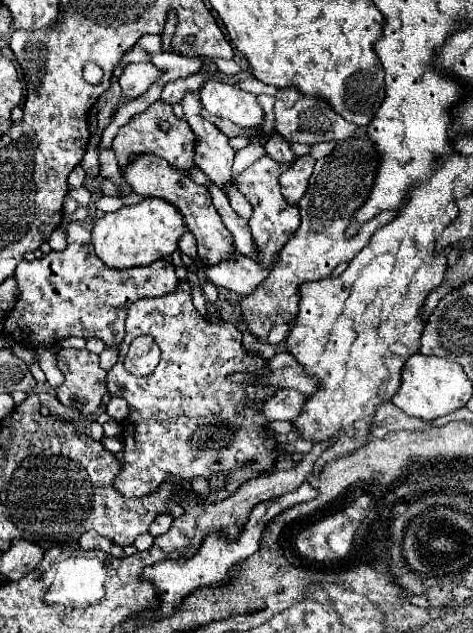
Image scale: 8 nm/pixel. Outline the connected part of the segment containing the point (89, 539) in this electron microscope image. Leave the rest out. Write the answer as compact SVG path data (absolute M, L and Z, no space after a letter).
M87 531L85 535L81 535L79 537L79 547L83 547L83 549L101 549L101 551L105 551L109 555L115 555L115 557L123 557L125 555L123 547L119 547L111 539L99 535L97 531Z

